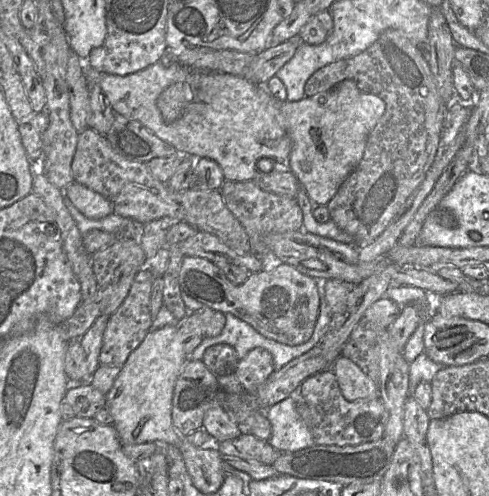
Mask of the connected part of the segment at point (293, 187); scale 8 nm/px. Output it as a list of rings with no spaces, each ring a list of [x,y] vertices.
[[[266,157],[257,162],[257,171],[252,181],[263,190],[291,198],[296,198],[301,188],[300,182],[289,167]]]

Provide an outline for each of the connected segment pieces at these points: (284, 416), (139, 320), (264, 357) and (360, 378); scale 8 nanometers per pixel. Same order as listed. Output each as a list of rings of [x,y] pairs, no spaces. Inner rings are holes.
[[[296,394],[270,406],[264,411],[272,433],[268,442],[283,452],[295,452],[316,443],[306,422],[297,411]]]
[[[142,268],[137,272],[124,302],[109,317],[102,336],[100,365],[122,367],[130,353],[142,343],[152,329],[153,320],[150,314],[150,302],[153,282],[154,276],[149,268]]]
[[[256,347],[240,359],[234,375],[247,394],[255,394],[258,387],[275,371],[273,358],[264,348]]]
[[[338,356],[332,370],[339,388],[348,401],[379,398],[379,388],[353,361],[345,356]]]

